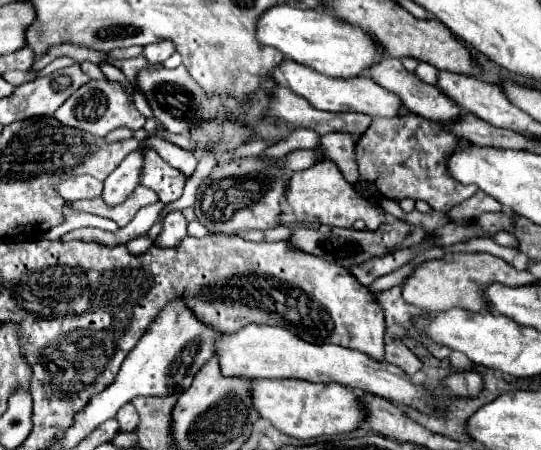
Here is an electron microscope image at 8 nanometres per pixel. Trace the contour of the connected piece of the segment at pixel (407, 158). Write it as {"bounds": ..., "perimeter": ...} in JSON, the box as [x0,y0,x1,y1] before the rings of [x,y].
{"bounds":[356,116,476,212],"perimeter":[[[420,116],[374,118],[370,128],[356,142],[358,174],[364,182],[372,182],[386,198],[399,202],[404,198],[424,200],[438,212],[448,212],[452,206],[476,194],[476,186],[456,182],[446,170],[446,158],[454,148],[468,142],[442,130],[434,122]]]}

